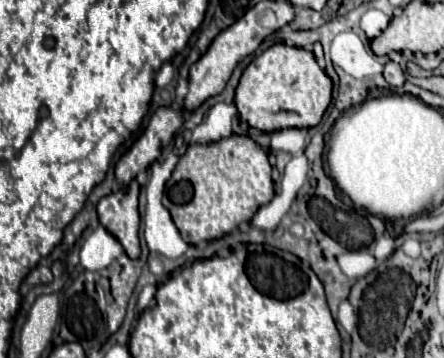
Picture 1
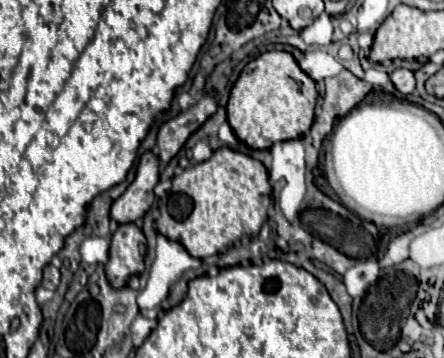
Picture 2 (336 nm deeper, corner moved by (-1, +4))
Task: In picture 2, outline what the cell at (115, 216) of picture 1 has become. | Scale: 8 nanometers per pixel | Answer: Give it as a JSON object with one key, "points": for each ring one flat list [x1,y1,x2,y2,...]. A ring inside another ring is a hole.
{"points":[[122,224,112,236,106,278,114,288,124,288,128,278,144,270,146,238,136,224]]}

